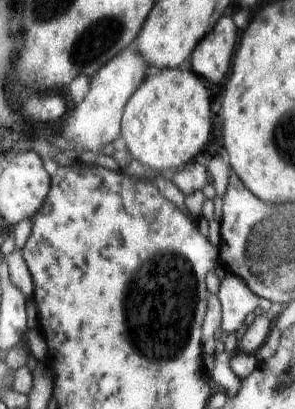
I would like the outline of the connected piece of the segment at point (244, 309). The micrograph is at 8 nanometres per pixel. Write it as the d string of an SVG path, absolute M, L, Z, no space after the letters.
M227 272L221 279L217 299L221 304L221 328L227 334L236 332L258 307L266 312L273 305L271 301L257 297L237 276Z

